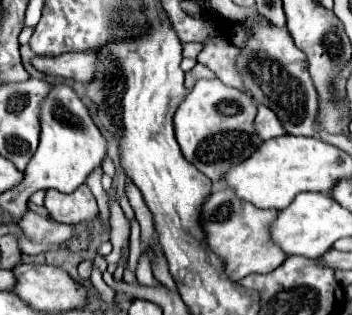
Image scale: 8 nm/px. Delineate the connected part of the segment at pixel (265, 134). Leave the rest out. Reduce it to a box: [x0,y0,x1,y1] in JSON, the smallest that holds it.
[256,105,286,139]

